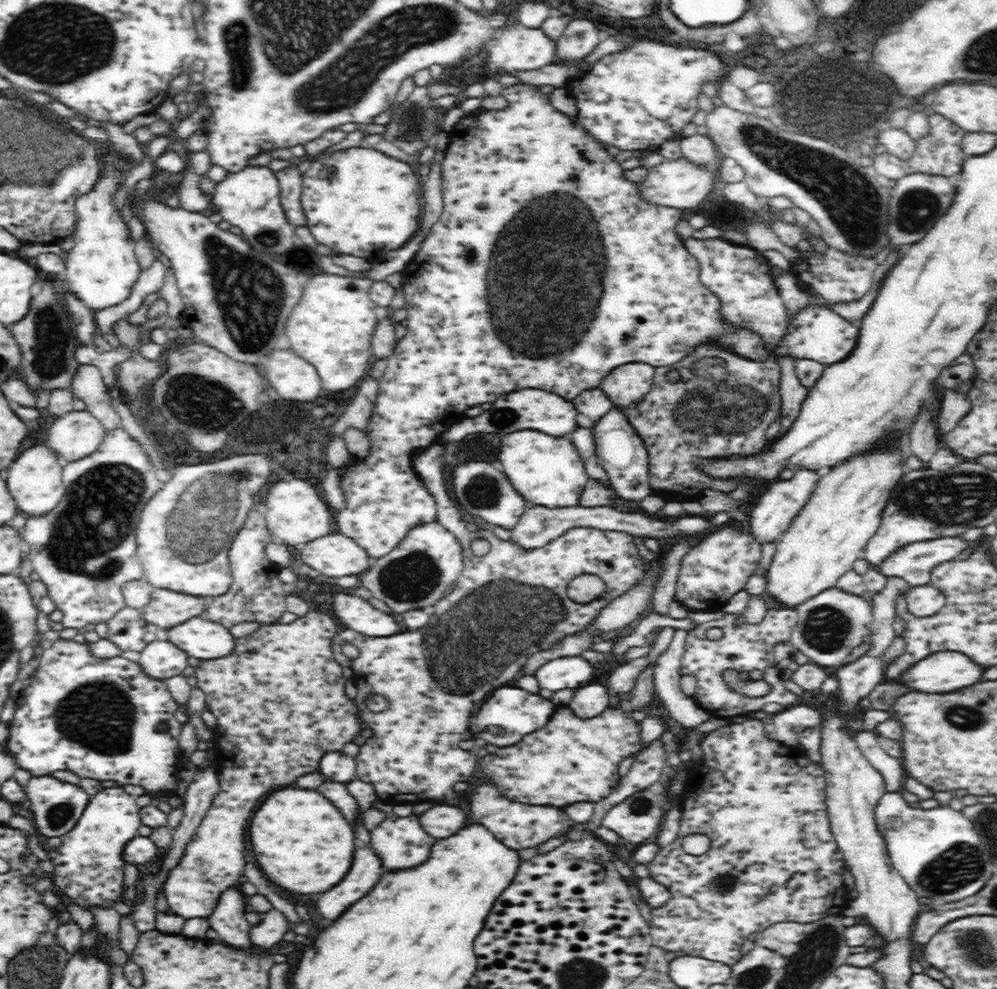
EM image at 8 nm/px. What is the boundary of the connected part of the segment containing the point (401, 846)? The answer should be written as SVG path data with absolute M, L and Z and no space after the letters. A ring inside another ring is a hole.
M414 814L386 818L380 828L372 830L372 848L380 854L384 866L392 870L422 864L434 842L436 840L420 828L418 816Z

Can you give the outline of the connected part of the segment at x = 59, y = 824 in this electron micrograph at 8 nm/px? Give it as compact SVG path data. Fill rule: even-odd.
M52 776L31 777L24 786L24 792L26 792L26 799L30 802L28 808L32 814L30 820L34 822L42 838L67 835L78 824L92 798L80 785L74 786Z

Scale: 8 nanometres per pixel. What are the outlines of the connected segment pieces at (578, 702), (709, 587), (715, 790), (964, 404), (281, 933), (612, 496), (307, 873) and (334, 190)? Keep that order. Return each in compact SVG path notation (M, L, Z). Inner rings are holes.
M591 680L587 684L588 686L574 691L574 696L568 706L580 717L600 716L610 708L606 685Z
M729 526L710 533L682 559L675 596L688 610L714 612L736 593L745 590L750 576L760 570L762 542L740 526Z
M747 719L742 724L718 728L701 740L703 757L693 770L693 774L686 777L684 789L682 790L683 817L677 838L656 855L656 858L649 862L651 877L660 884L663 884L670 892L671 899L658 908L652 908L650 916L651 938L653 946L665 949L670 954L684 952L685 956L698 956L705 960L717 961L726 965L734 966L742 960L742 945L748 941L751 934L760 934L774 924L794 923L794 924L816 924L826 917L844 917L845 909L850 900L847 898L849 889L844 882L846 872L845 860L842 858L834 839L832 838L831 826L827 815L826 802L826 779L824 767L819 762L812 762L798 751L780 752L778 742L770 740L766 742L767 736L760 719ZM689 834L704 834L710 839L710 848L702 856L690 856L682 850L682 838Z
M946 389L941 402L939 414L939 430L950 432L963 418L973 411L973 404L969 394Z
M270 910L262 916L258 926L251 926L252 943L258 947L268 950L274 947L274 944L282 942L282 938L292 932L292 924L288 922L288 918L278 912L278 910Z
M589 480L580 494L578 505L581 508L598 508L603 505L606 507L612 506L616 508L617 511L621 511L621 513L626 512L626 508L630 508L636 512L640 511L638 502L623 499L614 492L614 490L604 489L596 482ZM616 504L618 504L618 506L616 506Z
M286 788L274 792L250 824L252 852L262 872L292 894L312 896L334 888L348 874L354 858L354 830L340 810L320 792Z
M365 146L341 149L340 152L332 152L332 154L315 158L315 160L311 161L310 168L308 168L302 176L303 193L301 203L308 219L307 226L310 232L314 234L314 238L316 238L320 244L328 246L328 248L334 252L334 255L358 256L358 258L364 258L371 264L376 264L386 259L382 258L386 252L402 248L402 246L418 232L418 230L414 230L414 228L416 228L416 222L418 222L418 214L422 214L422 192L420 192L418 176L414 174L414 170L412 170L408 164L404 164L404 162L400 162L400 160L396 160L396 158L392 158L392 156L388 156L388 154L384 154L384 152L378 152L378 150L372 150Z

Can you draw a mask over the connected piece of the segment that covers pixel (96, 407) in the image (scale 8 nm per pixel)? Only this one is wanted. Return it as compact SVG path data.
M80 365L70 388L88 405L90 414L102 423L106 432L121 428L120 416L110 403L109 384L101 376L98 366Z

